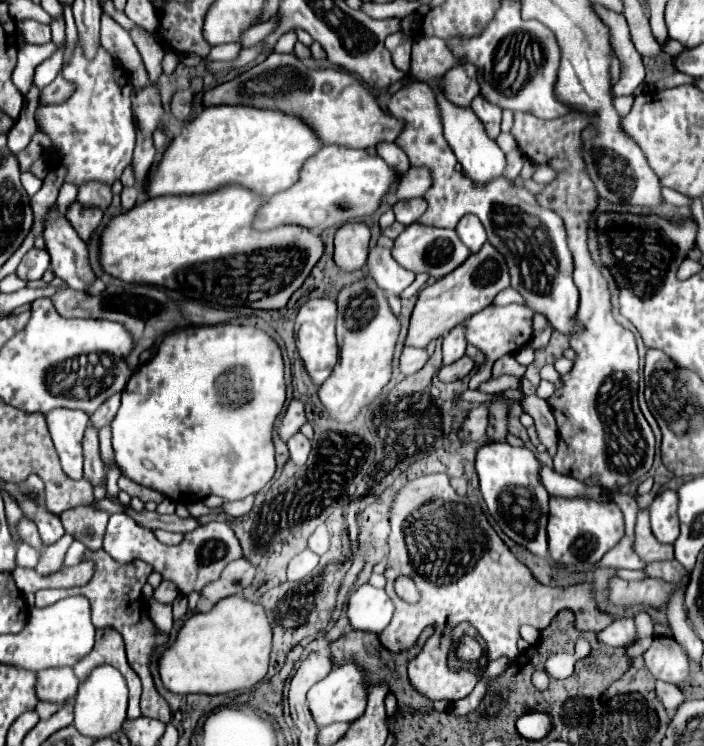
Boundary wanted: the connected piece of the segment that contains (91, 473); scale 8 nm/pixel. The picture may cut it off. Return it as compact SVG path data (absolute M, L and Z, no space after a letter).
M88 422L88 428L84 432L82 448L84 448L84 478L92 486L104 484L106 470L104 470L104 462L100 458L100 448L98 448L98 428L92 422Z

